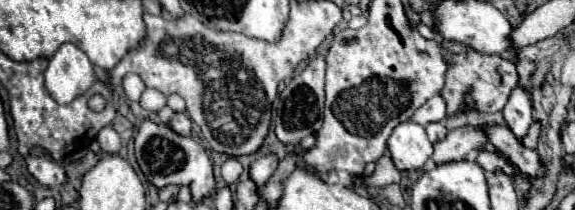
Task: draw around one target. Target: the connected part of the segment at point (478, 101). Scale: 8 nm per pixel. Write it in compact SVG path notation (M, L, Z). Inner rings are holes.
M439 38L439 44L445 50L445 60L449 62L449 68L445 74L445 86L441 90L441 96L447 102L447 114L457 116L461 102L467 102L467 100L473 100L479 112L501 112L503 106L507 104L509 92L519 82L515 64L499 56L487 56L487 54L475 52L475 48L453 40Z

